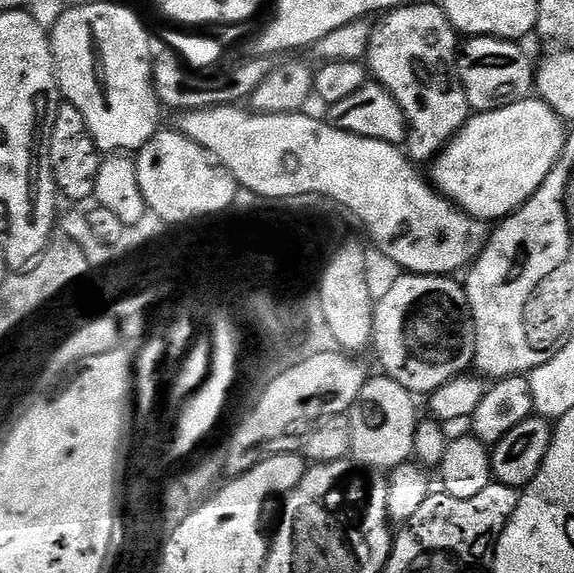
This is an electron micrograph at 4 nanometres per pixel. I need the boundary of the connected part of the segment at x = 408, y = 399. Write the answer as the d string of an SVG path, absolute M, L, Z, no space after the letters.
M383 375L369 376L348 413L352 428L351 460L373 471L391 471L399 465L409 464L414 457L412 448L418 420L416 401L414 394L406 387L402 387L402 383Z

